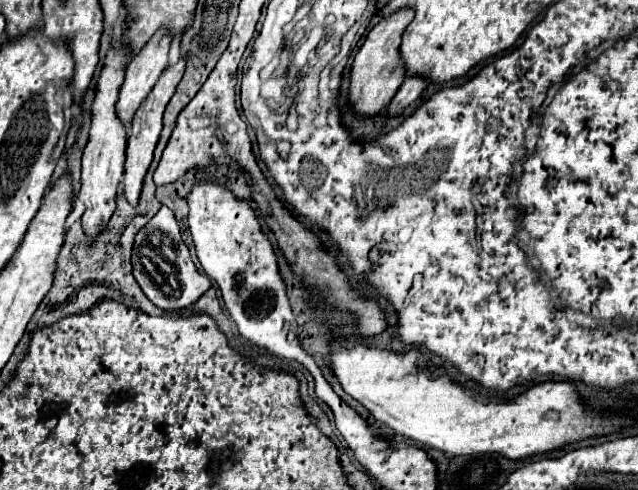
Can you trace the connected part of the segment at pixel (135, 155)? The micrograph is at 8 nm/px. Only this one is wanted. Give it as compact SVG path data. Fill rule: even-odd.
M181 57L175 65L169 65L159 81L155 83L155 87L151 89L151 93L147 95L147 99L139 105L135 117L133 117L133 127L131 127L131 133L129 133L129 143L127 143L127 161L125 161L125 177L123 177L123 185L125 185L125 197L131 205L137 205L139 201L139 193L141 193L141 185L143 185L143 177L151 165L151 159L153 159L153 149L157 145L157 139L159 139L159 133L161 133L161 119L163 119L163 111L169 103L169 99L173 97L181 77L183 77L183 71L185 71L185 57Z

